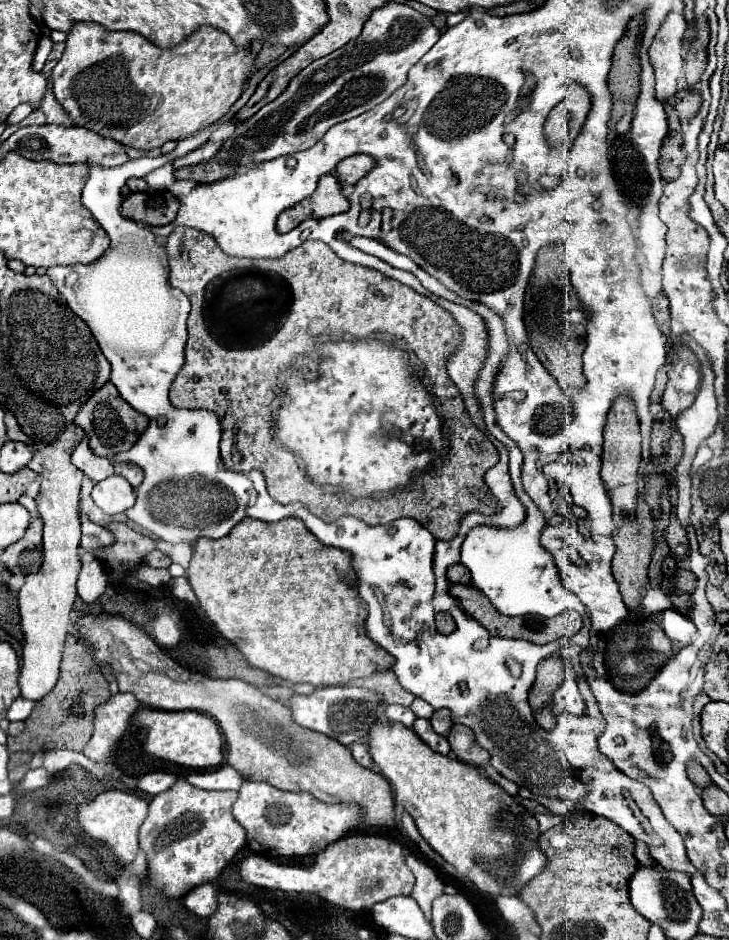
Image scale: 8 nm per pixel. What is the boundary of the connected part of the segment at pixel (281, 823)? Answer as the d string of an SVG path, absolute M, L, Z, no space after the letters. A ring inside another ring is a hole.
M245 781L233 805L233 817L247 831L253 851L267 857L313 855L363 823L363 809L355 803L321 803L305 791L281 791L265 781Z

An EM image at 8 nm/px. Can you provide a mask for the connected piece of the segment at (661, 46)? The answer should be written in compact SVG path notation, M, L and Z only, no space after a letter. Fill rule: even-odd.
M669 13L657 31L649 57L655 69L655 93L657 99L669 101L677 93L677 79L683 73L683 57L681 57L681 39L685 33L687 21L683 13Z

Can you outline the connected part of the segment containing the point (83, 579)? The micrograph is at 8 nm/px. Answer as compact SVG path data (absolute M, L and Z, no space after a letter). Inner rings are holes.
M81 551L81 573L77 593L85 603L93 603L101 597L108 585L109 575L103 564L87 551Z

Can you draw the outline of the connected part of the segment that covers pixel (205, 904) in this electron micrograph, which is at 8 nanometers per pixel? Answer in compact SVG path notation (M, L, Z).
M205 883L201 887L195 887L187 897L185 897L185 907L193 911L197 917L209 917L213 909L217 907L217 887L211 883Z

